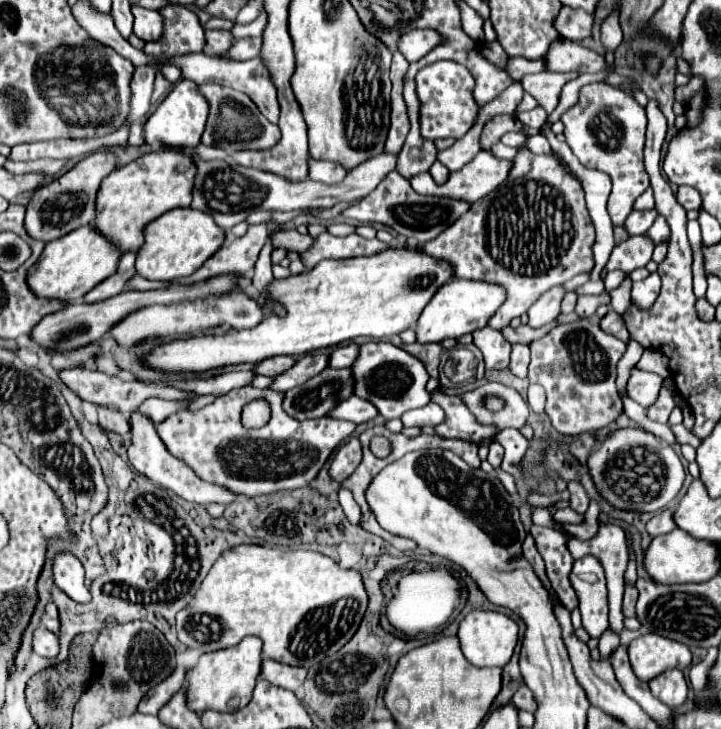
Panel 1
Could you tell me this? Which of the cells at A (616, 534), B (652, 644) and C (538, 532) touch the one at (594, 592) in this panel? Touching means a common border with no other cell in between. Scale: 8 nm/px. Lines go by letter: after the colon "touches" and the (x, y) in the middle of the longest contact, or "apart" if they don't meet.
A: touches (605, 579)
B: apart
C: touches (571, 584)

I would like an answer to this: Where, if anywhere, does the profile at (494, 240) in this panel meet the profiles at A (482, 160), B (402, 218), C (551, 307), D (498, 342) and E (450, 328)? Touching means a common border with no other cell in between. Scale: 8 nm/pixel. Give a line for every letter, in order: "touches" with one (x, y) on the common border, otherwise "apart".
A: touches (497, 186)
B: touches (445, 228)
C: touches (541, 294)
D: touches (492, 327)
E: touches (488, 282)

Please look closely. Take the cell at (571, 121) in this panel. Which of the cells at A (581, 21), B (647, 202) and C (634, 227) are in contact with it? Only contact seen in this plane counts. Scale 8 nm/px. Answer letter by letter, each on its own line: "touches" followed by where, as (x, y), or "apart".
A: apart
B: touches (638, 197)
C: touches (626, 217)

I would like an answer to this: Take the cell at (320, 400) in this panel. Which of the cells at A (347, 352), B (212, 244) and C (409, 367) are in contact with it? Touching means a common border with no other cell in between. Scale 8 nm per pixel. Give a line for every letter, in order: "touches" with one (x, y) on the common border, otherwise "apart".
A: touches (339, 368)
B: apart
C: touches (354, 380)

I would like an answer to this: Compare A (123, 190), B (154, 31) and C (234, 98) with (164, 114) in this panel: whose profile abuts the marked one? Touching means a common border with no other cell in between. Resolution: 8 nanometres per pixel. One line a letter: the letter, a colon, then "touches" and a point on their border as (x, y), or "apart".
A: touches (169, 146)
B: apart
C: touches (207, 112)

